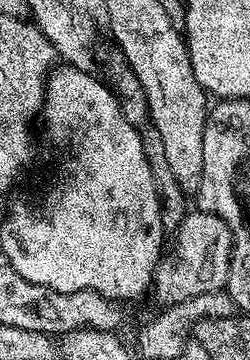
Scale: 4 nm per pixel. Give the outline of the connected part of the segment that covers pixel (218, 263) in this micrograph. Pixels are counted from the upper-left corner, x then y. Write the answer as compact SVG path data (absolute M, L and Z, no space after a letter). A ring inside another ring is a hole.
M202 210L188 211L181 226L173 233L175 245L164 251L155 268L153 293L160 305L184 304L191 296L220 291L226 285L231 265L231 231L220 216Z

